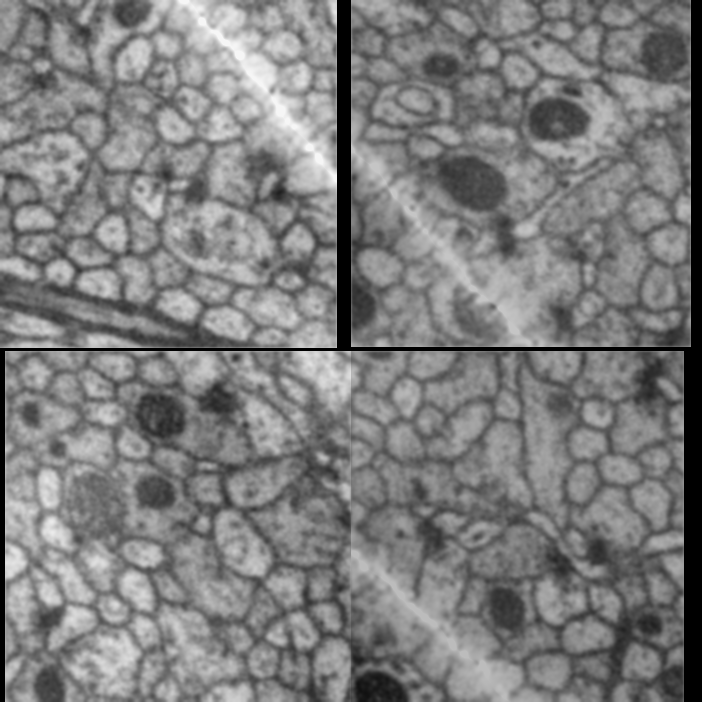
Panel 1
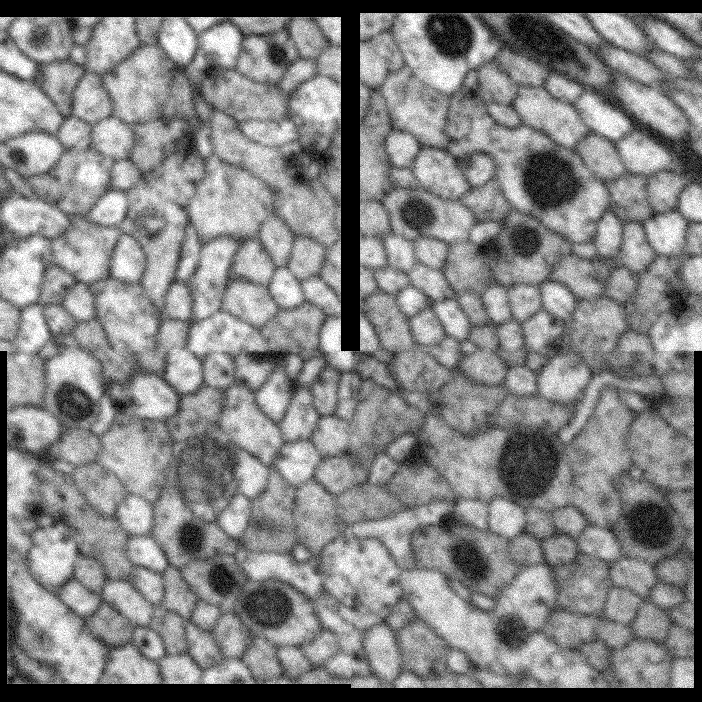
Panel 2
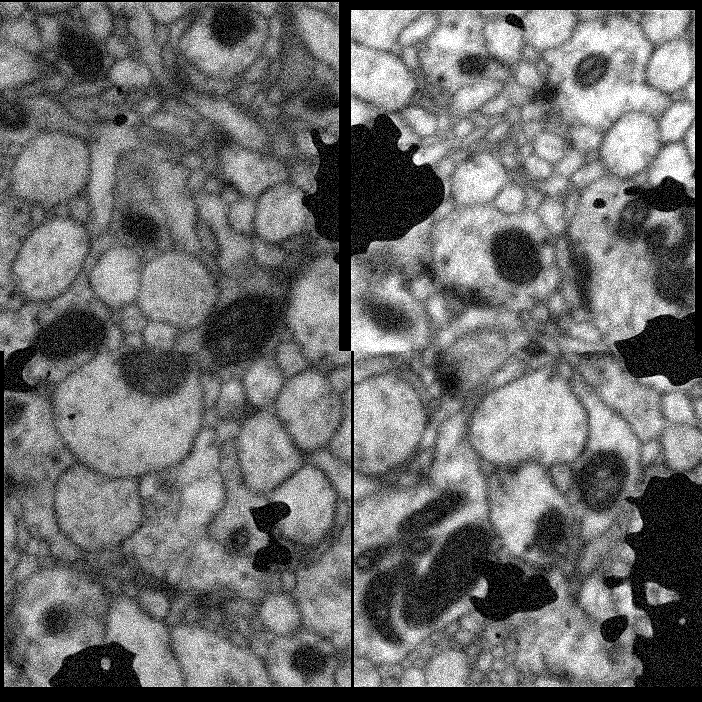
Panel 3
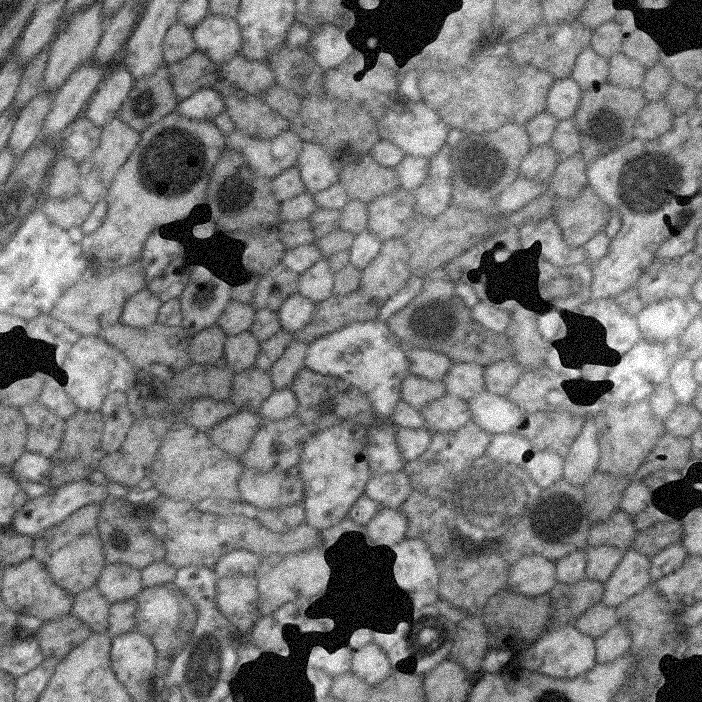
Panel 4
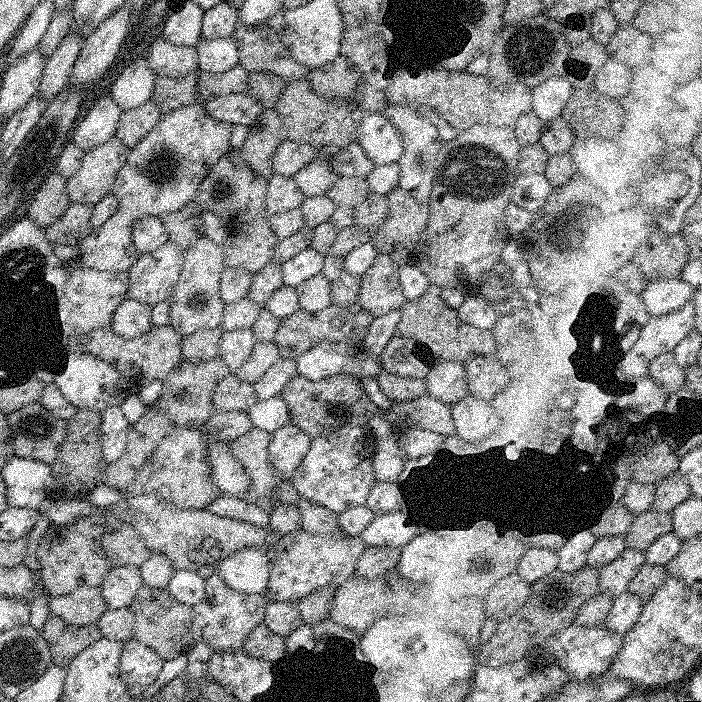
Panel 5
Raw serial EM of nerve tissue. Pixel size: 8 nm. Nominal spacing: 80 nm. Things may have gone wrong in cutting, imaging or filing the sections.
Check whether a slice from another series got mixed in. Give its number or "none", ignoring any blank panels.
3

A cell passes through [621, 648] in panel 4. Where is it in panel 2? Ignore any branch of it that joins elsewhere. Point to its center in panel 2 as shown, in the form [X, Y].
[82, 603]

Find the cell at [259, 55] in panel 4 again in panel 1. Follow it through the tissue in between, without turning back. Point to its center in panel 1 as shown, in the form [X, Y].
[28, 218]

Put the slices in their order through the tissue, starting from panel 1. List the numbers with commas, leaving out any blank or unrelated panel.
1, 5, 2, 4

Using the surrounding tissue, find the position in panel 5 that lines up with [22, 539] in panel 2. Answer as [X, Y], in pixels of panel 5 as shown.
[562, 679]

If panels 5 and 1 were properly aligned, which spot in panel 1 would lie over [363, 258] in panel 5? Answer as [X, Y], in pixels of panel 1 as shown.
[229, 14]

